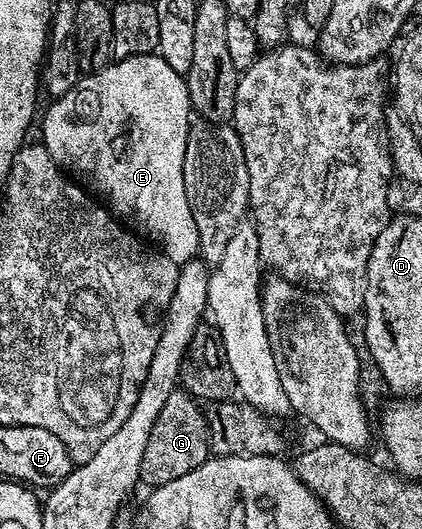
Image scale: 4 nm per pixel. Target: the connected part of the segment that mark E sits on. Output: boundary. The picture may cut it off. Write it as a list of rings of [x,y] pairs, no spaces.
[[[156,52],[122,57],[98,73],[84,74],[75,87],[67,91],[67,95],[48,103],[49,110],[41,121],[40,140],[53,162],[94,194],[102,193],[97,195],[103,198],[109,212],[118,221],[156,246],[178,267],[194,260],[201,244],[199,227],[195,227],[195,215],[183,183],[183,155],[187,151],[191,124],[189,92],[184,76],[172,69]]]

